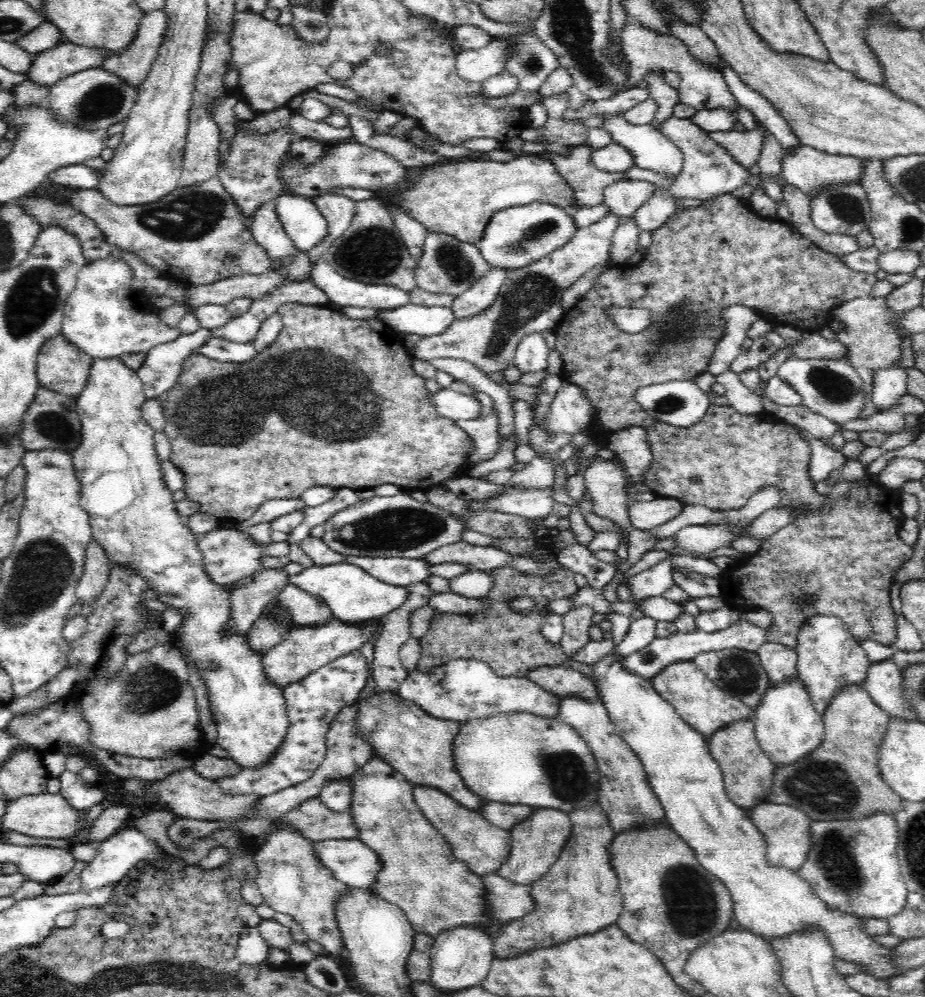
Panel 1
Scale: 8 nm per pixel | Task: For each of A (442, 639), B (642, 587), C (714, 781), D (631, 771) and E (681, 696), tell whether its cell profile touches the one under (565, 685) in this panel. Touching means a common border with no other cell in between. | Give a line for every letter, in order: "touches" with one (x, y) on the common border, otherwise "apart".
A: touches (542, 665)
B: apart
C: touches (593, 684)
D: touches (579, 695)
E: apart

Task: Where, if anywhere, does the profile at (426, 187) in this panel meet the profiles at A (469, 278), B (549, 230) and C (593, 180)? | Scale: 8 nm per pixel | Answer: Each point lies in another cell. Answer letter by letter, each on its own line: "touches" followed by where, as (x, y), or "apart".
A: touches (452, 236)
B: touches (518, 205)
C: touches (564, 180)

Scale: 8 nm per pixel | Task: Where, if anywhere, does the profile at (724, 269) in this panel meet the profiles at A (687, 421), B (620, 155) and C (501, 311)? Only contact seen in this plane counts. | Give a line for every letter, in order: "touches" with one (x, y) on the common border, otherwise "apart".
A: touches (655, 383)
B: apart
C: touches (559, 321)

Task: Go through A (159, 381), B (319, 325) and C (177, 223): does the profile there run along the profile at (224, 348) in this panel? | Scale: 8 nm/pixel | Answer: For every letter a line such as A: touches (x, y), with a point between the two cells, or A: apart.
A: touches (203, 343)
B: touches (226, 361)
C: apart

